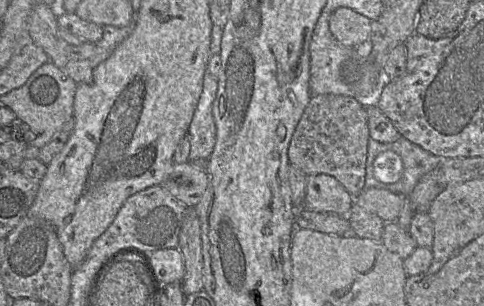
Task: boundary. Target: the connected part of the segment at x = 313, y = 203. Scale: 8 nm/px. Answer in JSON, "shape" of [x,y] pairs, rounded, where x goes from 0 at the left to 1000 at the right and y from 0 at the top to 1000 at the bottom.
{"shape":[[[676,569],[634,572],[626,680],[717,706],[729,663],[731,644],[690,578]]]}

